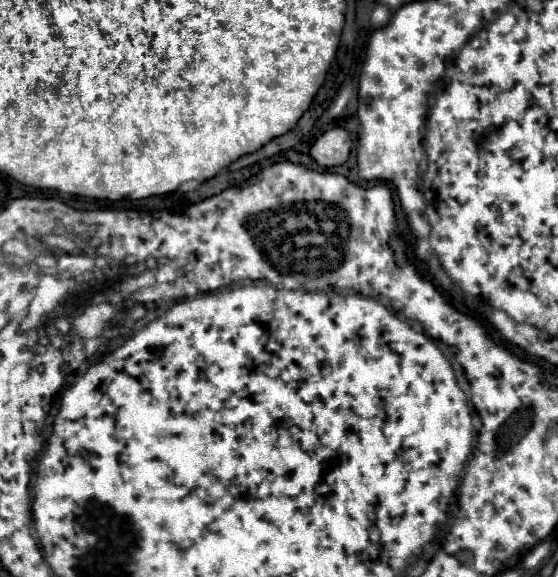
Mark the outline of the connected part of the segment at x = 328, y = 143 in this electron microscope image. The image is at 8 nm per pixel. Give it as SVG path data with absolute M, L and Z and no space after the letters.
M334 127L316 139L316 143L310 149L310 155L322 167L336 167L348 159L350 149L352 149L350 133L344 127Z

